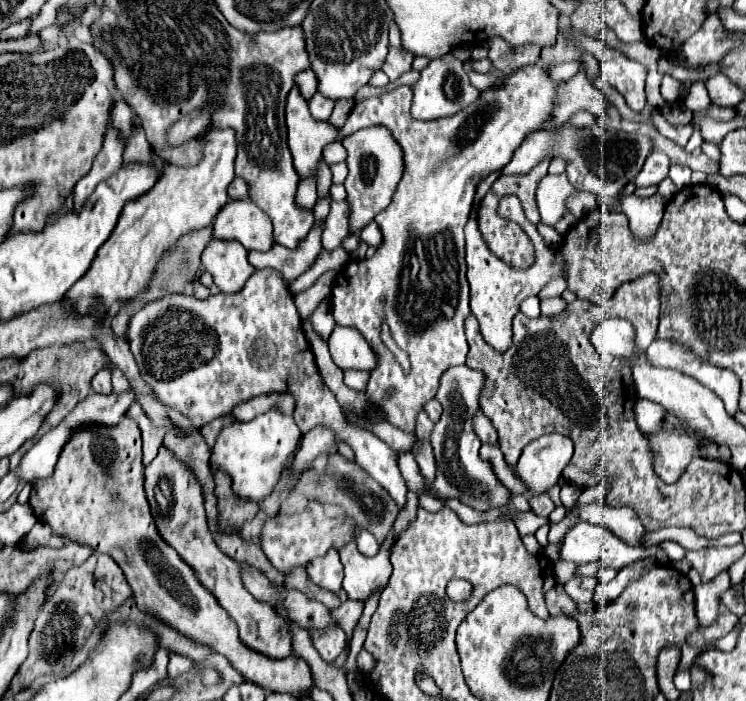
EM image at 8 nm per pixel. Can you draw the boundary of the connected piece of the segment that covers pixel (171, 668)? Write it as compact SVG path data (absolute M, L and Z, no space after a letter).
M170 654L168 664L168 675L171 679L176 680L180 675L187 673L196 666L194 660L180 656L180 654Z

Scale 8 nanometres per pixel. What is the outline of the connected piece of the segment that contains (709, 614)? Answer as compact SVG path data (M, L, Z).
M722 572L712 582L700 584L700 586L694 588L694 594L696 594L696 616L698 616L700 624L708 626L708 624L712 624L716 620L720 594L724 590L728 590L728 588L730 588L728 572Z

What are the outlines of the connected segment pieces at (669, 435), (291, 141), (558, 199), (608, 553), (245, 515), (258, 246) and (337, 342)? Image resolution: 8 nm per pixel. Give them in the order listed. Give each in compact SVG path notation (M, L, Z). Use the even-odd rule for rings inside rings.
M666 412L662 430L648 434L648 442L654 454L654 472L662 482L674 484L694 458L704 456L702 446L712 440L698 430L684 426L684 422L674 418L672 412Z
M292 88L286 104L288 148L300 180L318 176L322 162L322 148L336 140L338 132L328 122L318 122L308 110L308 102L300 96L298 88Z
M566 174L560 176L544 176L540 180L538 190L536 190L536 200L538 200L538 210L540 218L544 224L556 224L564 214L566 214L566 198L574 192L572 184L568 182Z
M580 522L566 536L560 550L562 560L570 560L576 564L586 564L594 560L602 560L606 566L624 568L628 564L646 560L650 554L646 550L628 548L620 538L616 538L610 530Z
M214 470L214 482L216 482L216 498L220 508L220 530L242 526L246 520L252 520L258 512L258 504L250 498L238 498L232 492L232 480L226 472Z
M252 200L226 204L214 222L214 238L236 240L246 250L264 252L274 246L272 222Z
M336 326L328 340L330 356L340 366L340 370L366 370L378 366L378 356L370 348L370 344L362 338L362 334L354 328Z

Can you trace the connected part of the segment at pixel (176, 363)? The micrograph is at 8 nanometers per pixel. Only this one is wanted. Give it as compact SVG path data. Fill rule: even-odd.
M256 270L246 282L246 286L236 294L216 294L208 300L198 300L196 296L184 296L174 294L166 296L158 302L146 304L136 316L132 316L128 326L128 340L132 354L138 362L142 378L152 386L156 396L166 408L174 408L188 416L194 426L204 426L212 422L214 418L232 412L234 406L270 392L288 392L296 398L296 424L302 434L308 430L324 424L354 450L354 460L392 496L392 500L400 506L400 510L406 506L406 482L396 468L394 452L372 432L354 428L346 424L342 416L342 408L336 402L334 394L326 388L322 382L320 370L316 366L316 358L310 350L310 344L306 342L306 336L302 332L302 322L296 312L292 294L280 274L276 270Z

